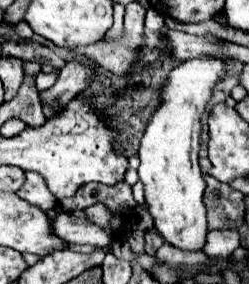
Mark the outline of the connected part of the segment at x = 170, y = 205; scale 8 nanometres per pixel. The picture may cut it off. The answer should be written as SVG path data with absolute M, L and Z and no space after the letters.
M197 57L169 73L163 87L163 105L153 113L139 149L139 181L145 189L147 211L159 235L177 249L201 251L207 241L207 211L203 203L205 181L199 167L201 117L207 109L215 83L225 75L221 57Z

